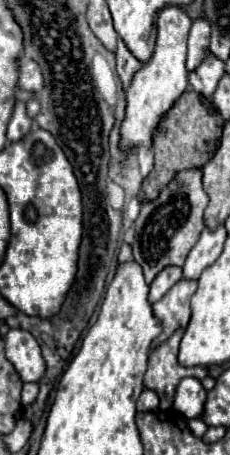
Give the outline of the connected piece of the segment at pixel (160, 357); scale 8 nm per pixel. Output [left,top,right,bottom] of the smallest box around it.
[144,327,208,409]

